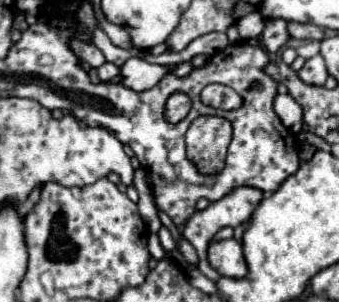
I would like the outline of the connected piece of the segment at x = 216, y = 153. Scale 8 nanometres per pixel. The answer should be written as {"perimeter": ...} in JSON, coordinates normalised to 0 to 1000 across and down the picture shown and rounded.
{"perimeter":[[[581,387],[552,447],[552,520],[575,533],[593,573],[658,560],[670,487],[681,474],[681,407],[652,387]]]}

